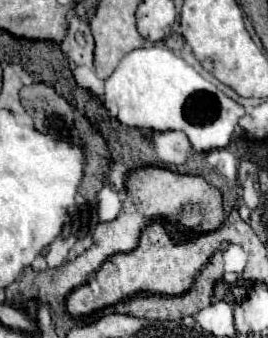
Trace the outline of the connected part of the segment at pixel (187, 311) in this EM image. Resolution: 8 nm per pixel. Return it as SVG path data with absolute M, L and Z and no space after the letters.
M209 260L209 264L197 276L197 280L189 292L185 292L181 296L137 296L137 298L123 302L123 304L105 308L101 314L117 312L117 314L129 314L129 316L139 316L139 318L147 318L147 320L151 320L151 318L155 318L155 320L181 320L183 316L195 316L199 310L203 310L211 304L213 286L221 278L221 274L223 274L223 260Z

